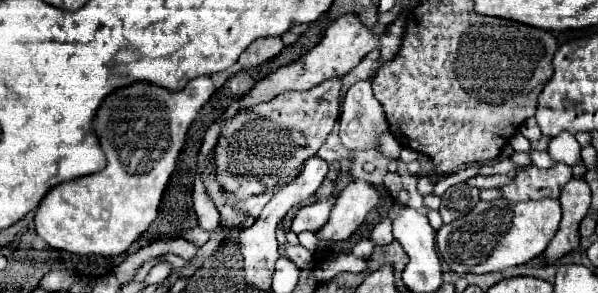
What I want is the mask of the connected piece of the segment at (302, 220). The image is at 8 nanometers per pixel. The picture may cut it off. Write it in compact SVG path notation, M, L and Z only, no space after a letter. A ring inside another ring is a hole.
M350 172L340 178L340 188L334 190L334 196L332 196L332 198L328 198L326 202L314 202L314 204L310 204L310 206L302 206L302 208L296 212L290 230L296 232L296 234L304 232L304 230L316 232L316 230L328 220L328 214L330 214L330 208L332 208L332 204L334 204L336 194L338 194L348 182L350 182Z

